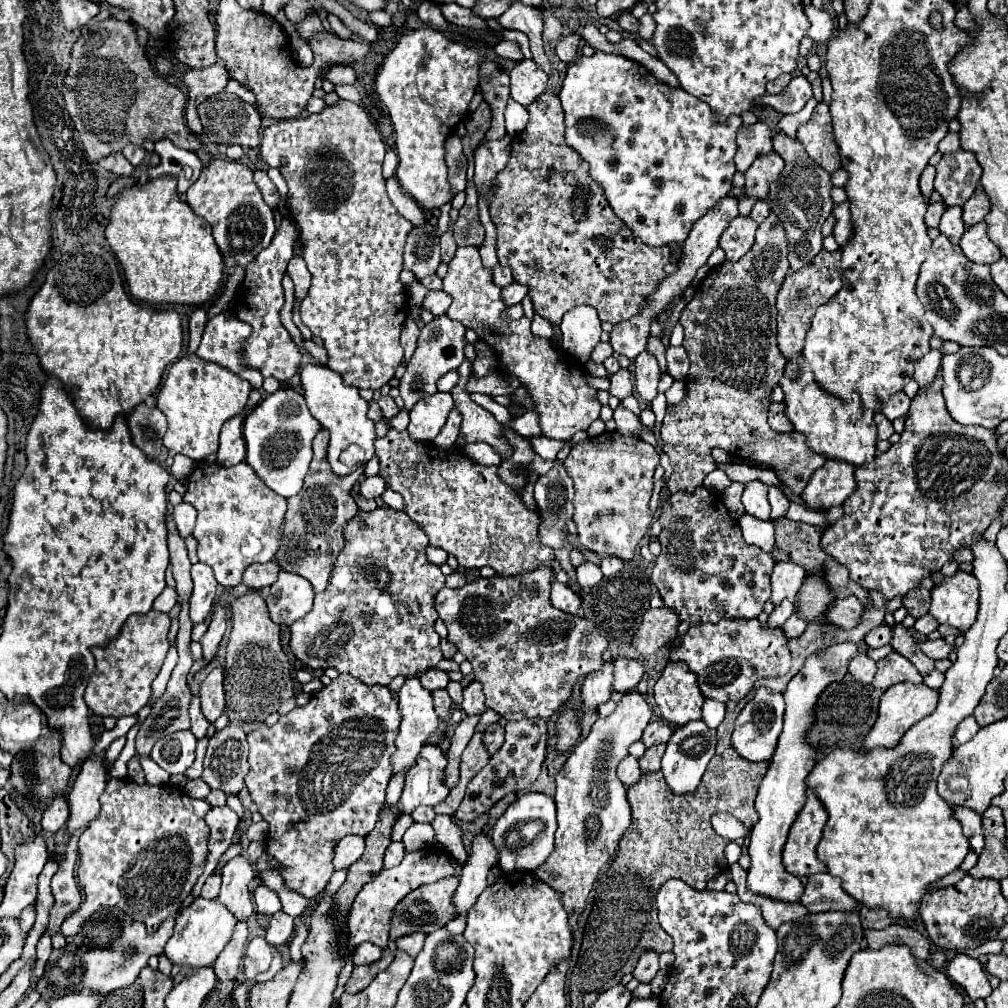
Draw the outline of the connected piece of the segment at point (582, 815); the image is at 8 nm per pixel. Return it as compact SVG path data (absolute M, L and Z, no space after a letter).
M640 692L624 694L610 716L598 718L592 724L590 734L576 744L556 776L554 800L558 808L558 830L554 834L554 852L532 874L562 894L566 912L576 910L580 914L584 910L600 870L612 860L622 832L630 826L626 786L618 780L616 766L628 754L630 744L642 738L650 718L652 710Z

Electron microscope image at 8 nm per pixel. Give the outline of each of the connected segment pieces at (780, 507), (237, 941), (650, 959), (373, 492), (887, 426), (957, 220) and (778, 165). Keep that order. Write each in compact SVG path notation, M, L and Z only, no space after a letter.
M770 486L770 490L768 490L768 498L770 498L770 506L772 506L770 522L784 518L786 512L788 512L788 506L790 506L788 498L786 498L786 496L776 488L776 486Z
M246 922L236 924L230 942L222 950L222 954L216 958L216 962L212 964L214 974L216 974L218 980L236 978L236 974L240 972L240 962L244 958L244 946L246 946L248 935L249 932L248 928L246 928Z
M646 952L646 954L642 954L642 958L638 960L632 976L634 976L638 982L650 982L656 972L658 972L658 954Z
M380 476L366 478L366 480L362 480L362 484L360 484L360 494L362 494L364 498L382 496L384 490L386 490L386 482L384 482L384 478L380 478Z
M880 412L874 414L874 424L876 424L876 430L878 430L878 440L888 440L894 434L892 422L888 418L882 418Z
M954 206L954 208L946 208L946 212L942 214L942 220L938 224L938 230L948 236L948 240L952 244L958 244L962 234L964 234L964 222L962 222L962 208Z
M776 152L762 154L754 160L754 164L744 172L746 176L746 194L754 198L766 198L768 186L778 178L784 162Z

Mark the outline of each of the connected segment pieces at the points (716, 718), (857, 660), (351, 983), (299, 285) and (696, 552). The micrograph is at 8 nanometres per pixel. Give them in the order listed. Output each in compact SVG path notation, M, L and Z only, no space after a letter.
M706 700L702 706L702 720L708 724L708 728L718 728L718 724L724 720L724 712L726 712L726 704Z
M856 654L856 656L852 658L848 670L850 670L850 674L852 674L856 680L860 680L860 682L864 682L864 684L870 684L872 678L874 678L874 674L876 674L876 662L874 662L872 658L868 658L866 654Z
M384 948L382 950L382 958L378 962L370 964L370 966L356 966L354 972L352 972L352 976L350 976L350 980L346 982L346 992L356 994L356 992L364 990L368 986L368 982L372 982L372 978L378 972L382 972L382 970L386 970L390 966L392 960L394 960L394 954L388 948Z
M290 258L290 262L288 262L288 274L290 274L292 282L294 282L294 310L292 310L292 320L300 328L304 340L310 340L312 338L312 332L306 330L306 326L300 320L300 302L302 302L304 294L310 288L310 272L308 272L308 268L306 268L306 264L304 264L302 258Z
M698 488L694 494L676 492L664 502L660 522L664 526L662 534L658 536L662 552L654 562L652 582L660 590L664 606L674 610L680 620L688 620L690 624L718 622L722 618L750 620L762 612L764 602L770 600L770 574L774 568L774 560L770 554L744 542L738 522L728 516L722 494L708 492L706 488Z

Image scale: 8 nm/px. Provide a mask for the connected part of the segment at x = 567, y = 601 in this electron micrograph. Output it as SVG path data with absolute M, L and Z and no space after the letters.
M552 582L552 596L550 596L550 604L562 612L568 612L568 614L576 614L582 600L566 586L566 584L558 584L558 582Z

